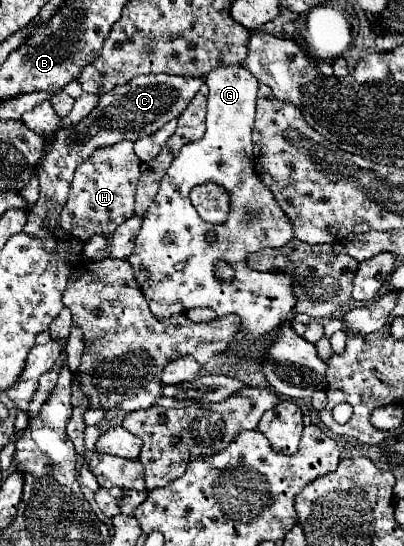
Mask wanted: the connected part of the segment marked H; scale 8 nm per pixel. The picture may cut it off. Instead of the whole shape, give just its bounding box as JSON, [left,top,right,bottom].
[59,141,141,241]

